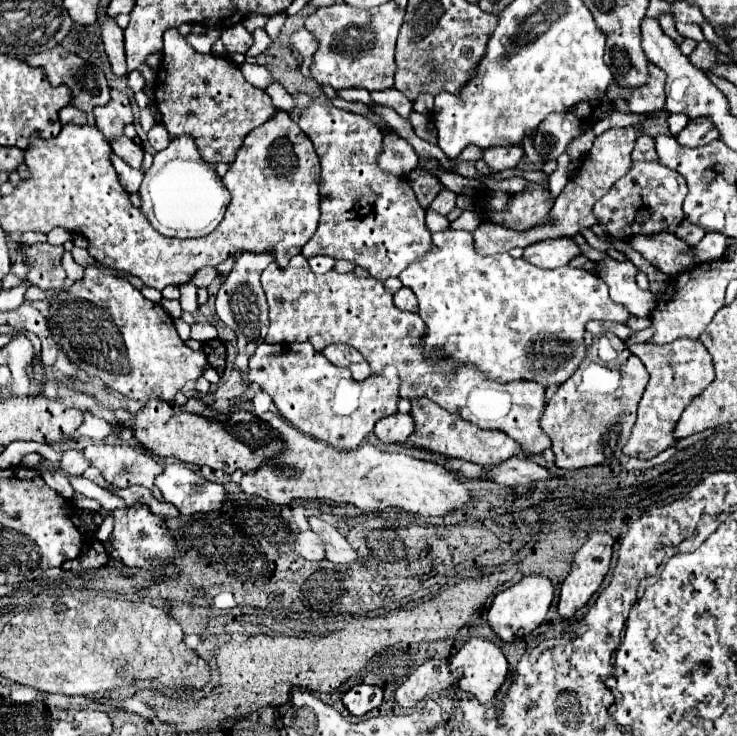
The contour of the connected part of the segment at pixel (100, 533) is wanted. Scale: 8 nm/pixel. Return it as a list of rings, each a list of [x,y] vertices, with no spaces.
[[[111,516],[107,517],[108,518],[105,518],[103,523],[95,530],[95,537],[102,542],[109,539],[114,527],[113,518]]]

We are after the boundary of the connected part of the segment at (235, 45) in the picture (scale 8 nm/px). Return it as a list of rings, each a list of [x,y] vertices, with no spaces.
[[[236,24],[234,28],[228,28],[222,32],[222,42],[228,50],[228,54],[246,54],[250,50],[250,46],[254,44],[252,40],[252,34],[242,26],[242,24]]]

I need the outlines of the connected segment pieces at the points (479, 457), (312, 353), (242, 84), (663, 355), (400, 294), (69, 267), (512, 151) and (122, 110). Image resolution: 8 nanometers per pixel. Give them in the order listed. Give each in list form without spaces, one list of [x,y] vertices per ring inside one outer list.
[[[414,398],[410,414],[414,418],[416,428],[414,428],[412,436],[408,438],[408,442],[412,442],[414,446],[418,446],[422,450],[438,452],[446,458],[460,458],[460,460],[468,460],[468,462],[484,464],[484,466],[498,466],[504,460],[520,454],[520,444],[516,440],[512,440],[510,436],[506,436],[504,432],[476,428],[474,424],[462,420],[460,416],[454,416],[448,410],[440,408],[430,398]]]
[[[260,344],[252,356],[250,384],[260,386],[276,404],[280,416],[296,426],[300,432],[328,442],[340,450],[358,448],[374,424],[386,416],[396,414],[400,400],[400,378],[394,366],[386,366],[380,374],[372,374],[362,382],[356,382],[348,368],[330,364],[322,352],[316,352],[312,344]]]
[[[176,28],[164,32],[162,64],[154,82],[154,104],[170,136],[192,134],[204,160],[226,164],[236,160],[244,138],[276,112],[270,96],[246,82],[232,60],[196,52]]]
[[[588,322],[586,330],[592,332],[594,336],[614,332],[620,340],[624,340],[628,350],[642,360],[642,364],[650,374],[648,392],[644,392],[638,404],[638,420],[622,452],[626,456],[650,460],[656,454],[664,452],[666,448],[674,446],[676,438],[672,432],[676,422],[680,420],[680,414],[714,380],[714,362],[710,352],[702,346],[700,340],[692,340],[692,338],[678,338],[670,344],[634,344],[634,342],[628,342],[628,338],[632,336],[632,328],[616,322]]]
[[[400,288],[400,290],[394,294],[394,304],[396,304],[400,310],[408,310],[408,312],[418,314],[416,296],[414,296],[408,288]]]
[[[70,252],[64,254],[62,264],[64,264],[64,270],[68,272],[68,282],[70,282],[70,284],[76,282],[76,280],[82,280],[82,278],[84,278],[84,268],[78,266],[78,264],[74,262],[74,258],[70,256]]]
[[[512,144],[512,146],[492,146],[488,150],[484,150],[484,160],[486,164],[498,174],[502,170],[510,170],[516,168],[518,160],[524,156],[524,150],[520,144]]]
[[[112,90],[110,96],[112,98],[110,98],[110,102],[106,106],[94,108],[96,126],[100,128],[100,132],[104,134],[104,140],[108,144],[112,144],[114,140],[118,140],[124,134],[124,126],[134,122],[128,96],[120,94],[118,90]]]

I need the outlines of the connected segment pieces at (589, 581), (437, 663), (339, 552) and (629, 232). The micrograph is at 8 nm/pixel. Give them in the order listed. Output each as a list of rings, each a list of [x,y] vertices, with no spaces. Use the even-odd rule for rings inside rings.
[[[596,532],[588,538],[588,542],[576,552],[574,556],[574,564],[572,564],[572,572],[566,576],[562,590],[560,590],[560,602],[558,602],[558,614],[562,620],[570,620],[574,618],[574,614],[584,608],[588,604],[588,600],[592,598],[592,594],[600,588],[602,580],[608,574],[610,568],[610,558],[612,558],[612,536],[606,532]]]
[[[430,658],[422,666],[418,666],[410,674],[410,678],[396,690],[396,702],[400,708],[414,708],[420,700],[442,692],[456,682],[458,674],[450,672],[446,662]]]
[[[312,516],[310,518],[310,528],[326,544],[326,556],[328,556],[330,562],[336,562],[336,564],[352,564],[352,562],[358,562],[356,550],[346,542],[346,538],[334,526],[330,526],[324,520]]]
[[[634,162],[632,170],[596,202],[594,212],[612,238],[632,238],[634,234],[652,236],[684,220],[682,204],[686,194],[686,180],[676,170],[660,162]]]

